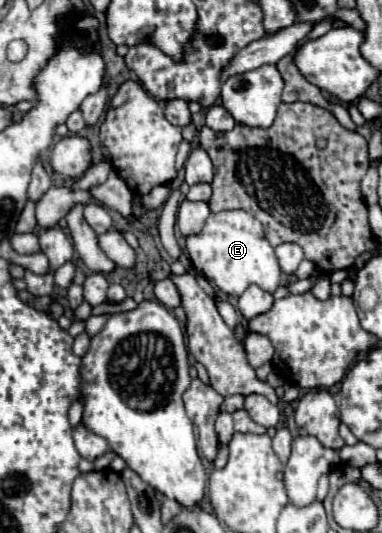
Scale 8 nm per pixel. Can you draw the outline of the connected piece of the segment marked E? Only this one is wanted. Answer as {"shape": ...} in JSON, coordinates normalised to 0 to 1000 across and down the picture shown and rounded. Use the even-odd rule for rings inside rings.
{"shape":[[[586,394],[550,402],[518,443],[487,447],[487,469],[518,510],[597,555],[628,555],[654,533],[717,552],[738,529],[738,510],[717,480],[717,465],[696,450],[691,424],[644,394]]]}

